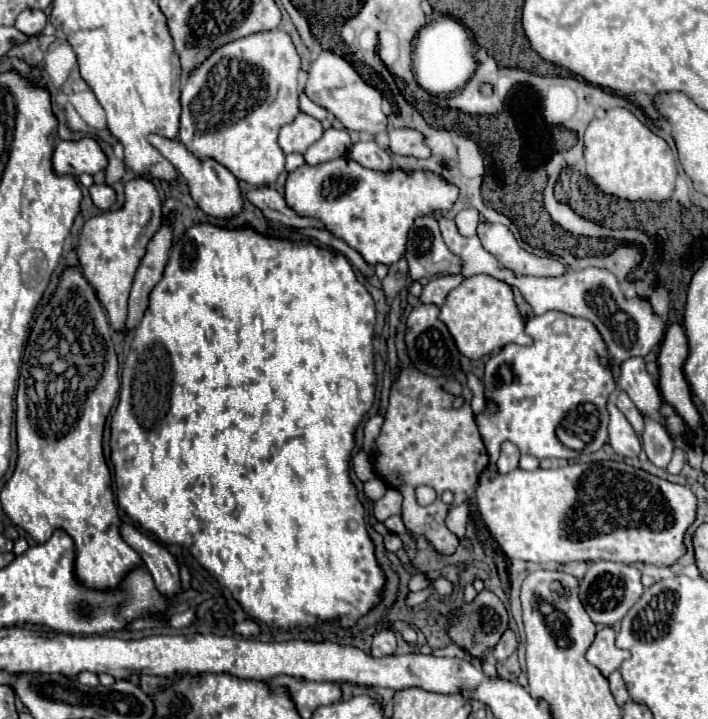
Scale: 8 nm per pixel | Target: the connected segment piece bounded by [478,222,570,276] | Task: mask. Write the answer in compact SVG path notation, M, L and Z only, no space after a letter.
M478 224L478 236L484 248L494 254L504 268L528 276L562 276L570 268L556 258L540 258L516 242L514 234L504 224Z

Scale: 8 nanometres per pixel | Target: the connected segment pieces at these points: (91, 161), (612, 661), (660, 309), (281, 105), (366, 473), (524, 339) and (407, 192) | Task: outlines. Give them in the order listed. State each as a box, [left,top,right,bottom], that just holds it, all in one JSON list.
[[52,138,108,174],[586,626,630,676],[648,288,670,318],[178,30,300,186],[352,452,374,482],[440,274,532,360],[286,156,458,264]]

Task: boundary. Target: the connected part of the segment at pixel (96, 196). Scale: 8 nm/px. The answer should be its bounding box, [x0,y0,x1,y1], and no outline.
[90,184,116,210]

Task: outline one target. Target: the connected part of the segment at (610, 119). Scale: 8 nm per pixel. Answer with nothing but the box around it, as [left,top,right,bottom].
[584,108,676,202]

